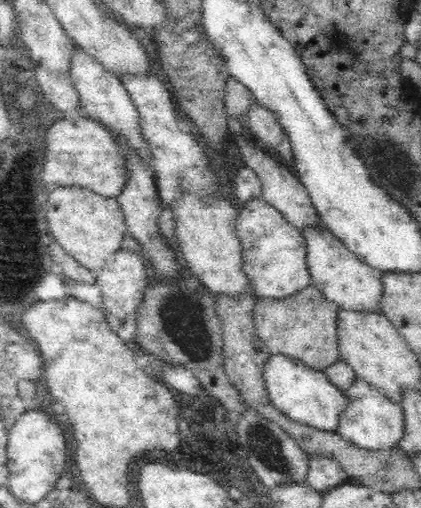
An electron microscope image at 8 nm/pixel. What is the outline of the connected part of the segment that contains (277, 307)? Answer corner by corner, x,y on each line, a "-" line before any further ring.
305,285
297,293
285,299
257,299
253,307
253,323
259,339
263,341
263,353
287,355
309,369
323,371
339,357
337,333
335,333
335,309
339,305
327,299
315,285

